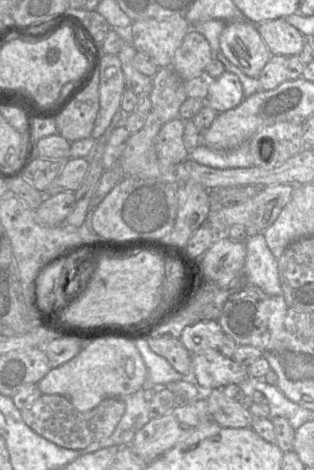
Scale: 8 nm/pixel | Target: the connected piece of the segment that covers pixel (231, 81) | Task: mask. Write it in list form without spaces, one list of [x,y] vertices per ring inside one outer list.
[[[225,71],[213,82],[206,104],[220,113],[236,107],[243,99],[243,86],[238,76]]]

